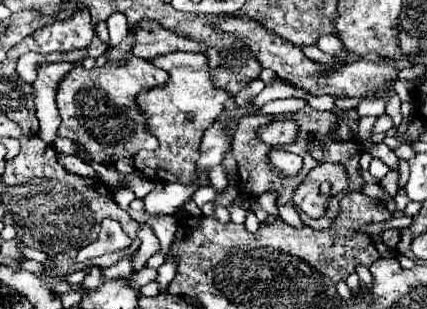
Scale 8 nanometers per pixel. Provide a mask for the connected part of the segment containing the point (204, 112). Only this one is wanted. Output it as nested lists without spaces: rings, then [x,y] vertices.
[[[172,52],[166,56],[158,56],[152,60],[154,66],[164,68],[170,74],[170,82],[162,88],[150,88],[142,94],[138,94],[136,102],[140,104],[140,108],[146,112],[146,122],[148,122],[148,130],[160,140],[160,146],[152,152],[152,150],[144,150],[136,154],[136,168],[150,180],[160,178],[164,182],[184,182],[184,184],[210,184],[208,178],[204,176],[196,176],[196,162],[200,156],[200,140],[202,134],[208,126],[212,126],[212,122],[218,118],[218,114],[224,108],[224,102],[230,100],[232,96],[226,90],[220,90],[214,86],[212,78],[210,78],[210,70],[208,70],[208,58],[204,54],[196,54],[196,52]]]

